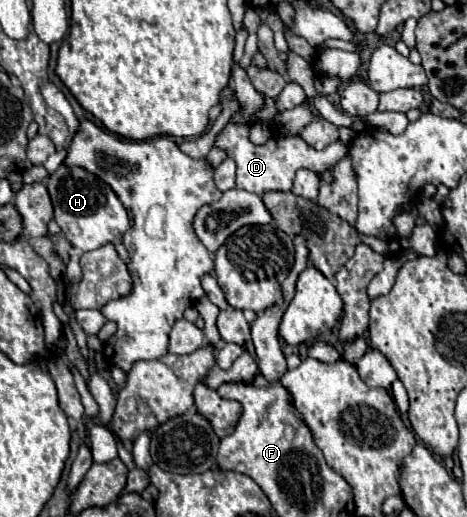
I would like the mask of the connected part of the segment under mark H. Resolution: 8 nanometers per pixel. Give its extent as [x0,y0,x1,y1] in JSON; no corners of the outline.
[46,163,130,251]

